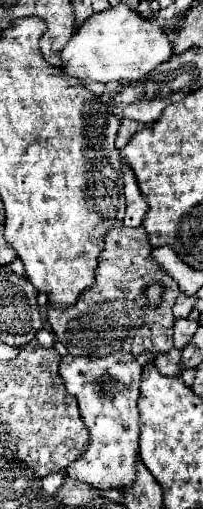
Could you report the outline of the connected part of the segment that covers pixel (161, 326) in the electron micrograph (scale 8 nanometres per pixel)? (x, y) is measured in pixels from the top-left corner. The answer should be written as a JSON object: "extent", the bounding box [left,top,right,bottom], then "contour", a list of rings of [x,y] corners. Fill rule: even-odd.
{"extent":[47,228,179,356],"contour":[[[113,228],[105,236],[105,250],[99,254],[99,264],[95,268],[95,284],[85,290],[77,302],[69,308],[47,306],[47,320],[53,328],[53,334],[59,342],[63,342],[71,356],[105,356],[113,350],[131,350],[135,356],[139,354],[157,354],[173,348],[173,304],[179,296],[177,282],[151,258],[153,246],[147,242],[147,234],[143,228]],[[151,282],[163,284],[163,300],[159,306],[151,306],[143,296],[143,288]]]}

